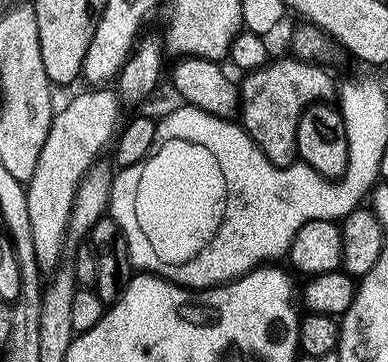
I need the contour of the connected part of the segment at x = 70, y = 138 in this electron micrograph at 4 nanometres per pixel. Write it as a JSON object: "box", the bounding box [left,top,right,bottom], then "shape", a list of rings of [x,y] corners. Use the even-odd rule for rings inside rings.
{"box":[26,89,122,275],"shape":[[[84,89],[88,90],[74,93],[73,100],[65,109],[53,113],[50,132],[46,144],[42,146],[42,156],[38,158],[38,168],[34,170],[32,179],[26,183],[30,216],[30,228],[26,234],[28,238],[32,237],[30,254],[34,259],[35,269],[37,266],[42,273],[49,273],[48,275],[60,266],[58,264],[64,254],[64,241],[69,241],[70,216],[80,181],[101,161],[100,153],[107,146],[109,149],[113,145],[122,126],[122,99],[115,89]]]}

